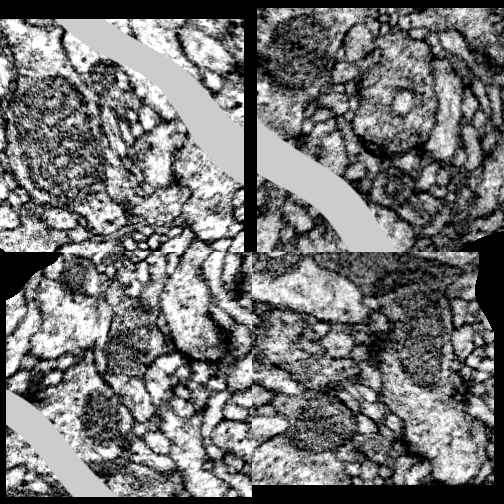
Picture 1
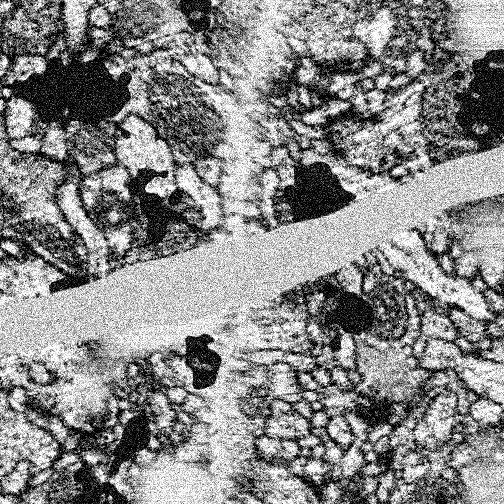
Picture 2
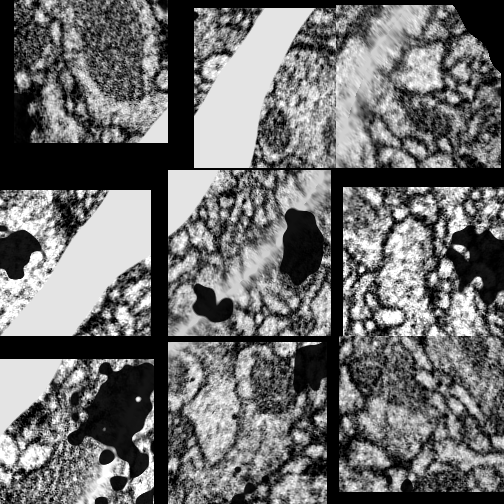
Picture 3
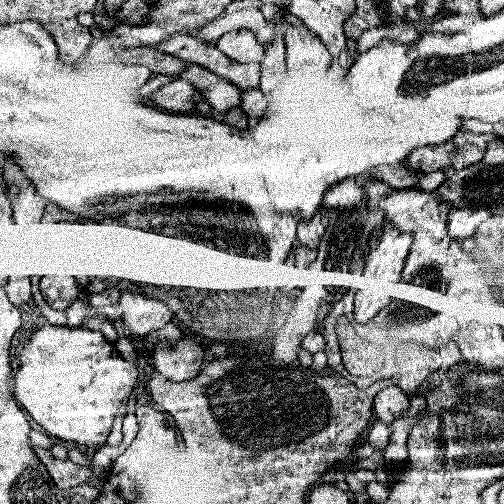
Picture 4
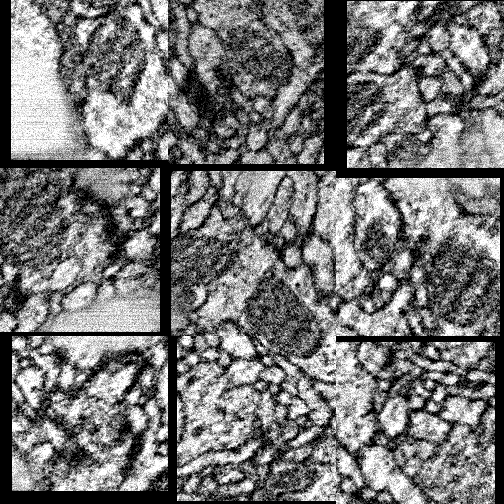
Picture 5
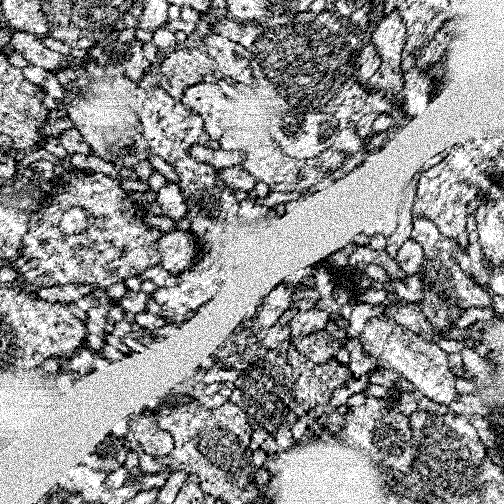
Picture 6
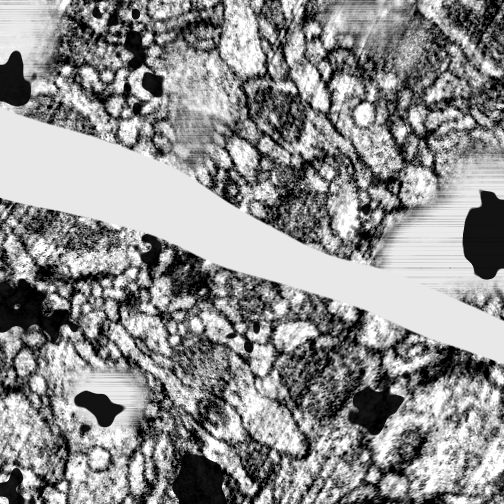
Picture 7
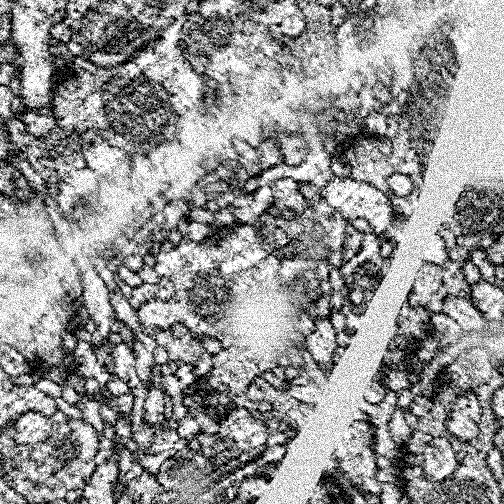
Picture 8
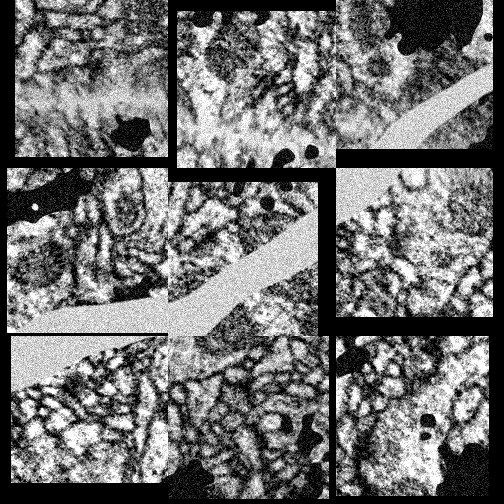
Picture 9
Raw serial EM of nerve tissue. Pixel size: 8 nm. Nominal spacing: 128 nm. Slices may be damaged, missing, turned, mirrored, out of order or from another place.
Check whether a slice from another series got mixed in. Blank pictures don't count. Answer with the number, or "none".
4

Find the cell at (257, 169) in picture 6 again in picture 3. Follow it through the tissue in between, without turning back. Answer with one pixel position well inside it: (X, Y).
(213, 408)

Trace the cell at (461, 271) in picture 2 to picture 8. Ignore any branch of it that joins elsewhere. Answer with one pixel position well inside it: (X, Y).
(503, 245)

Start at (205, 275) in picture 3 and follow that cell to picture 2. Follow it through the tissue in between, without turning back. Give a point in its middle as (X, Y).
(165, 365)

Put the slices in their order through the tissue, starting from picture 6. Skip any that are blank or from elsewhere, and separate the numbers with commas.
6, 1, 5, 9, 8, 2, 7, 3

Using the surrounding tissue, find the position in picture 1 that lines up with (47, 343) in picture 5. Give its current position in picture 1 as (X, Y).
(474, 442)

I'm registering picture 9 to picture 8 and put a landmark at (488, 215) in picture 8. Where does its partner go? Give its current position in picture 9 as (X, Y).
(487, 198)

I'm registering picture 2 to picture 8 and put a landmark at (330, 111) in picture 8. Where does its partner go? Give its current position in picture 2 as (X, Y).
(329, 105)

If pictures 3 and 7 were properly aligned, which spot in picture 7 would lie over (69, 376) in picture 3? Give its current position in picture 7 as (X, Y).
(128, 457)

